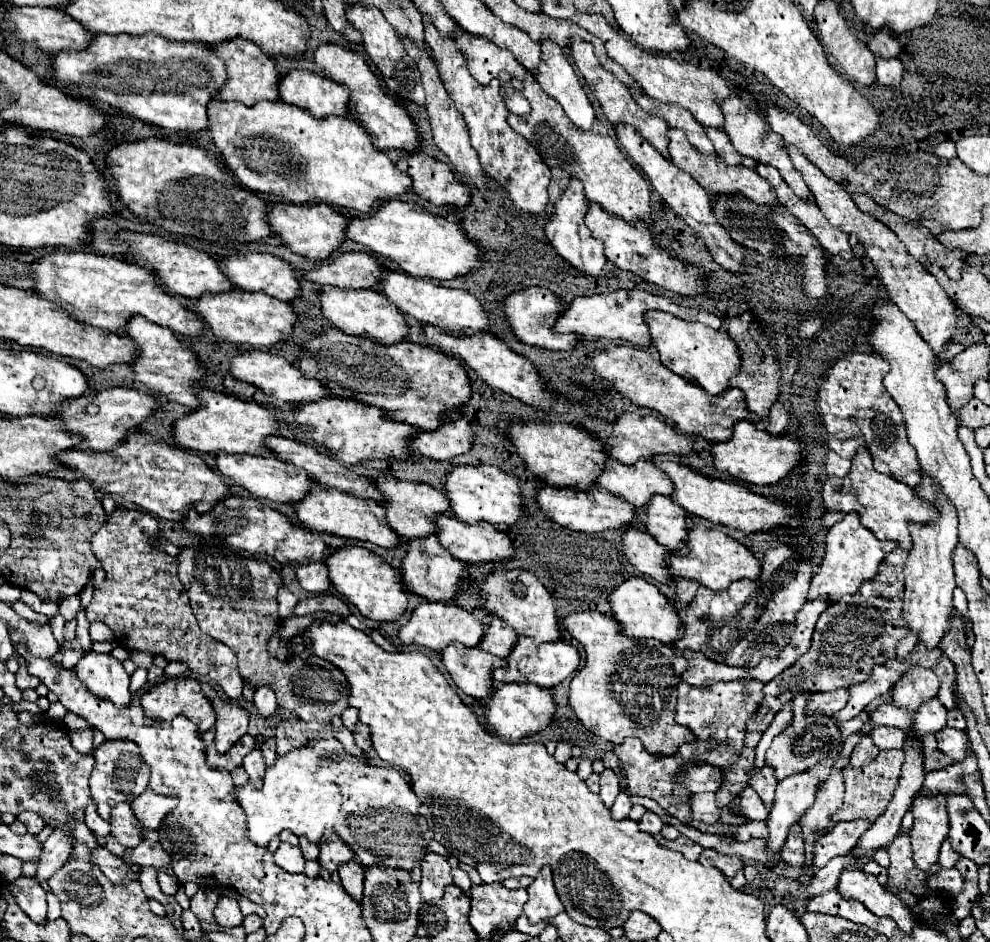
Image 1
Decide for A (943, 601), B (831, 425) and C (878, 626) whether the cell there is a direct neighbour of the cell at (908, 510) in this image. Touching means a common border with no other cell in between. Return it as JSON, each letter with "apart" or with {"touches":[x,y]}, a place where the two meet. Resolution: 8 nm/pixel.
{"A":{"touches":[926,523]},"B":{"touches":[893,478]},"C":{"touches":[902,548]}}

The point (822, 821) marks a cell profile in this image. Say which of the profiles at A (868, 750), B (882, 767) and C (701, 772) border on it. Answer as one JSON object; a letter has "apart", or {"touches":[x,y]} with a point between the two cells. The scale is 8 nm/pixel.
{"A":{"touches":[853,749]},"B":{"touches":[844,791]},"C":"apart"}

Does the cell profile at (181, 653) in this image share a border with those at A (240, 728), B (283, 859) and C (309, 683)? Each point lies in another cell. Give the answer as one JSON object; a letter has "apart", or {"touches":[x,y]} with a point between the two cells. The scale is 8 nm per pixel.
{"A":{"touches":[224,696]},"B":"apart","C":{"touches":[215,638]}}

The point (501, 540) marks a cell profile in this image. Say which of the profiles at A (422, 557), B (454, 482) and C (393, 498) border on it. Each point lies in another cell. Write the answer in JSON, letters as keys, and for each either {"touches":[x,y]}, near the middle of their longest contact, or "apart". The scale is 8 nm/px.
{"A":{"touches":[447,550]},"B":{"touches":[476,523]},"C":{"touches":[433,519]}}

